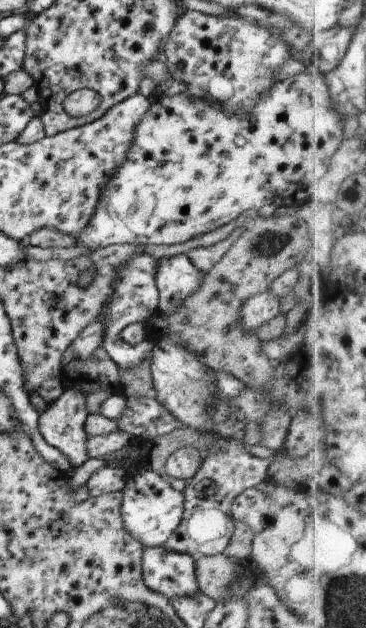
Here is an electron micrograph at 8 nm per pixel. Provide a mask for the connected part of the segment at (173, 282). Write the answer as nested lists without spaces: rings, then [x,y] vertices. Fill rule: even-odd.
[[[185,254],[157,258],[155,280],[158,290],[158,309],[173,314],[181,302],[199,291],[203,273],[197,270]]]

